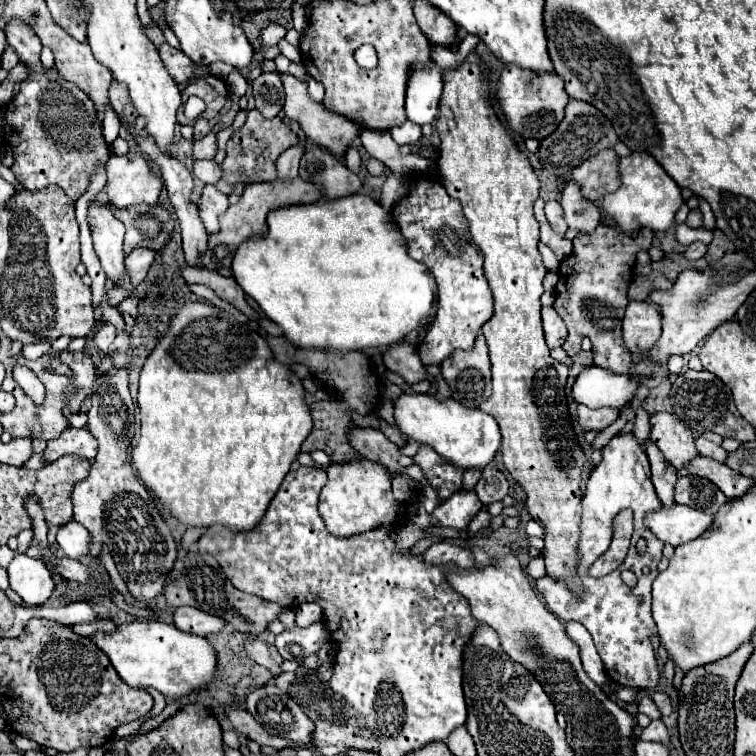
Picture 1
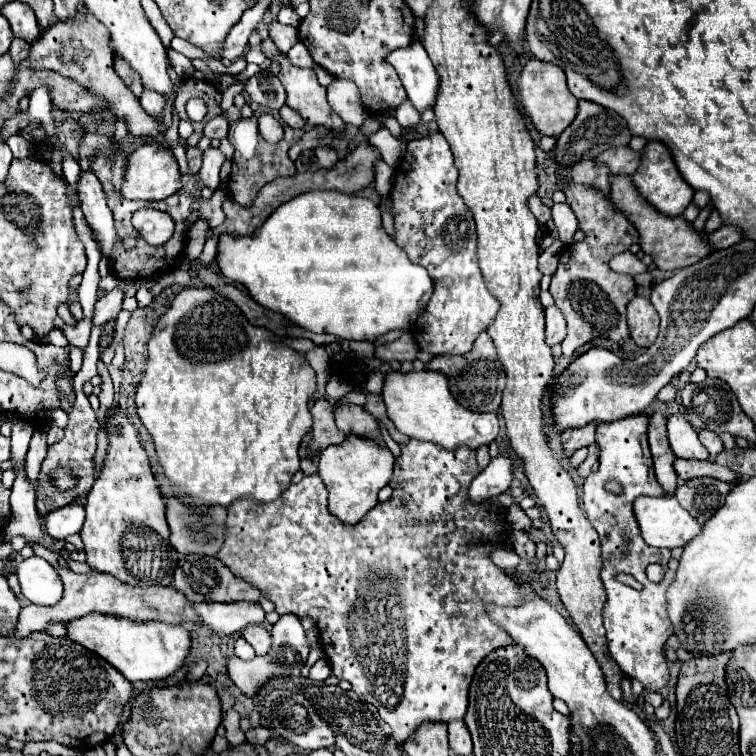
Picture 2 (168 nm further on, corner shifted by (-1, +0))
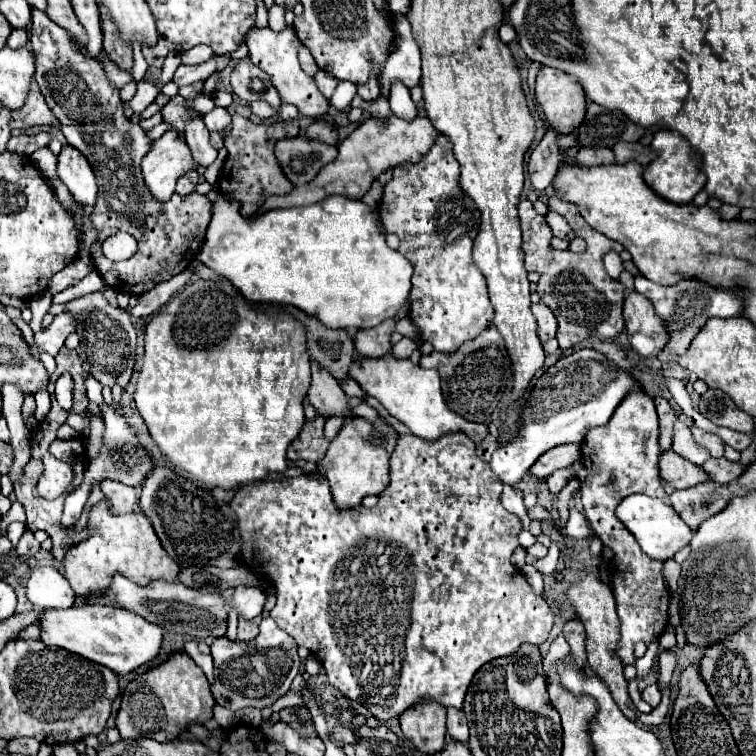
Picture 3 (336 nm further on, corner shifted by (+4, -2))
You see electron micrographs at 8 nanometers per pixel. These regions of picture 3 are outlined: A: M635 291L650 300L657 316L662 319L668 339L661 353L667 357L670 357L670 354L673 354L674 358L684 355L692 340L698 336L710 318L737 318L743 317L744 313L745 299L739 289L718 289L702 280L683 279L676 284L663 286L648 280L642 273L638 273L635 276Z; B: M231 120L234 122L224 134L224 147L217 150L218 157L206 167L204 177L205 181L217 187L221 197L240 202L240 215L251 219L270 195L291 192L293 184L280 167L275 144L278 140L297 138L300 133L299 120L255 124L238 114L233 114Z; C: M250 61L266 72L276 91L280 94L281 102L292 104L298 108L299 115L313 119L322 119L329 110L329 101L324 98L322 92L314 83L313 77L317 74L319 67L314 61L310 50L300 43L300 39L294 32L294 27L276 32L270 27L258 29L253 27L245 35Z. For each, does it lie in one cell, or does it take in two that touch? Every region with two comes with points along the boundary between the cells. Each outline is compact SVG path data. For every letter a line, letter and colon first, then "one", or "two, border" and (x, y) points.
A: one
B: two, border (224, 145), (227, 156), (221, 166), (217, 178), (217, 186)
C: two, border (302, 46), (297, 52), (298, 63), (307, 73), (313, 76)

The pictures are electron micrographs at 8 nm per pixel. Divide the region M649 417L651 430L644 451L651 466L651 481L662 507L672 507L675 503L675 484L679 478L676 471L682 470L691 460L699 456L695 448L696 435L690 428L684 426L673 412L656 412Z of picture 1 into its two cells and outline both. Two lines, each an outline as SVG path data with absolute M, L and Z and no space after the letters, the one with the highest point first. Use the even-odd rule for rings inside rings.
M656 412L649 417L649 441L662 452L667 464L678 471L699 456L695 448L696 435L673 412Z
M650 441L645 442L646 455L651 466L651 481L662 507L672 507L675 503L675 484L678 481L676 469L667 464L662 452Z

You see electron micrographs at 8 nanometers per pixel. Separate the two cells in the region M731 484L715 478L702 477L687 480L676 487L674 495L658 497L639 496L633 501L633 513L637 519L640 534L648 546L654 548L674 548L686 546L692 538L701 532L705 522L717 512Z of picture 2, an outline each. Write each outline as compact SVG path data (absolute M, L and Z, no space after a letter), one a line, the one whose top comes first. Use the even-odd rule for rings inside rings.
M692 478L676 487L674 497L699 524L705 525L721 506L719 500L725 498L729 488L731 484L725 484L715 478Z
M674 495L658 497L639 496L633 501L633 513L637 519L640 534L648 546L654 548L674 548L686 546L692 538L701 532L703 525L699 524L685 508L682 508Z

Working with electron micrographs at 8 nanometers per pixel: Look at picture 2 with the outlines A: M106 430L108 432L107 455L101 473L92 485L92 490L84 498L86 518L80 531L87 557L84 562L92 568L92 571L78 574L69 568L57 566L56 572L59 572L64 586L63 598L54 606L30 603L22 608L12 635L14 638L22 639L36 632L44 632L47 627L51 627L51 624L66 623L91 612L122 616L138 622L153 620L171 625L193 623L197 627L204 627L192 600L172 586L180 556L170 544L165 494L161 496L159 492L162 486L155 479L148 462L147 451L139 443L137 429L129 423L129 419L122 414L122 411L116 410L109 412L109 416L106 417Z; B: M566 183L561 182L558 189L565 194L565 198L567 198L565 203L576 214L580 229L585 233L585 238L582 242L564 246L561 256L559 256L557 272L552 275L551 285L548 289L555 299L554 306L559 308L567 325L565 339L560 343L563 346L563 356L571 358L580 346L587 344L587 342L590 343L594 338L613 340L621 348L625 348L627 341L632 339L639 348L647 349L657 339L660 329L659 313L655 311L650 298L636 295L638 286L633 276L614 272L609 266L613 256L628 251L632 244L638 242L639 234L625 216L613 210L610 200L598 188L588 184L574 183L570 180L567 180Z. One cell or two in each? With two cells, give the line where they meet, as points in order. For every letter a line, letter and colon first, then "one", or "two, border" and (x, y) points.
A: two, border (92, 571), (109, 572), (124, 583), (131, 585), (171, 585)
B: two, border (636, 295), (626, 305), (625, 309), (625, 321), (630, 338)

